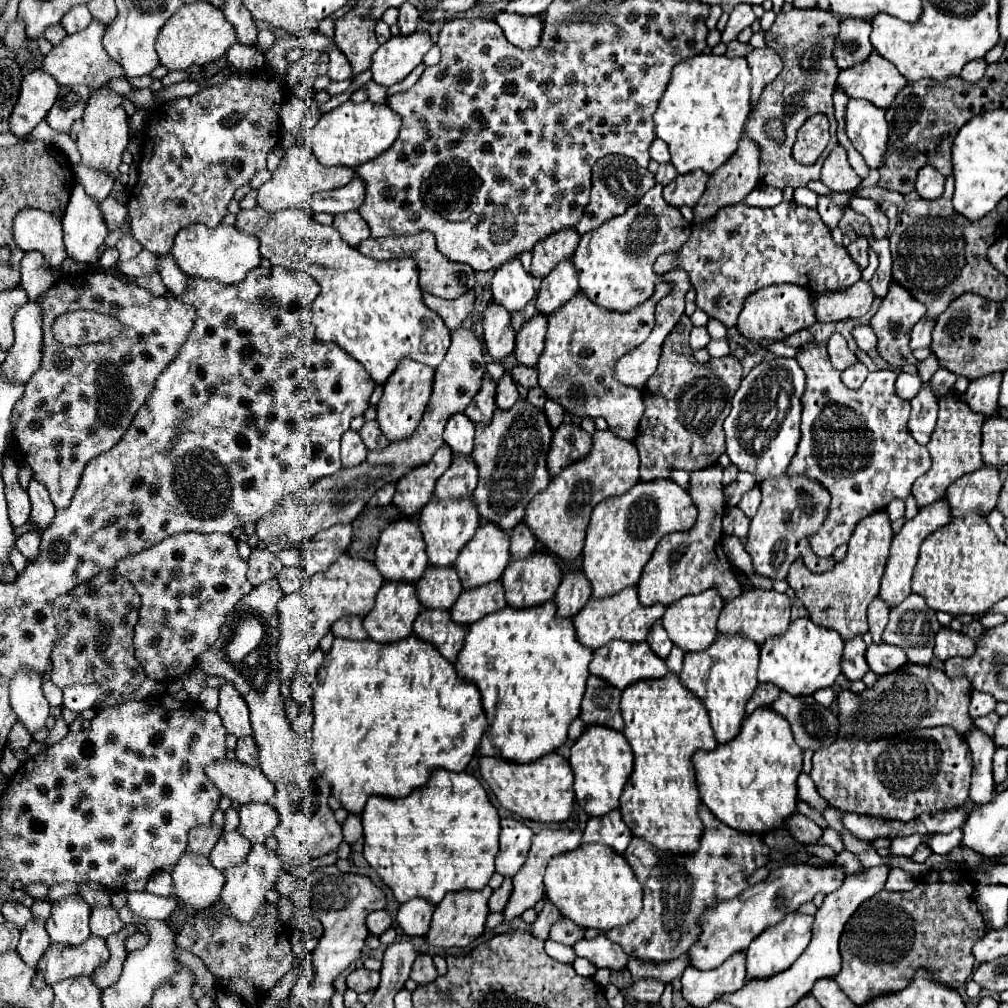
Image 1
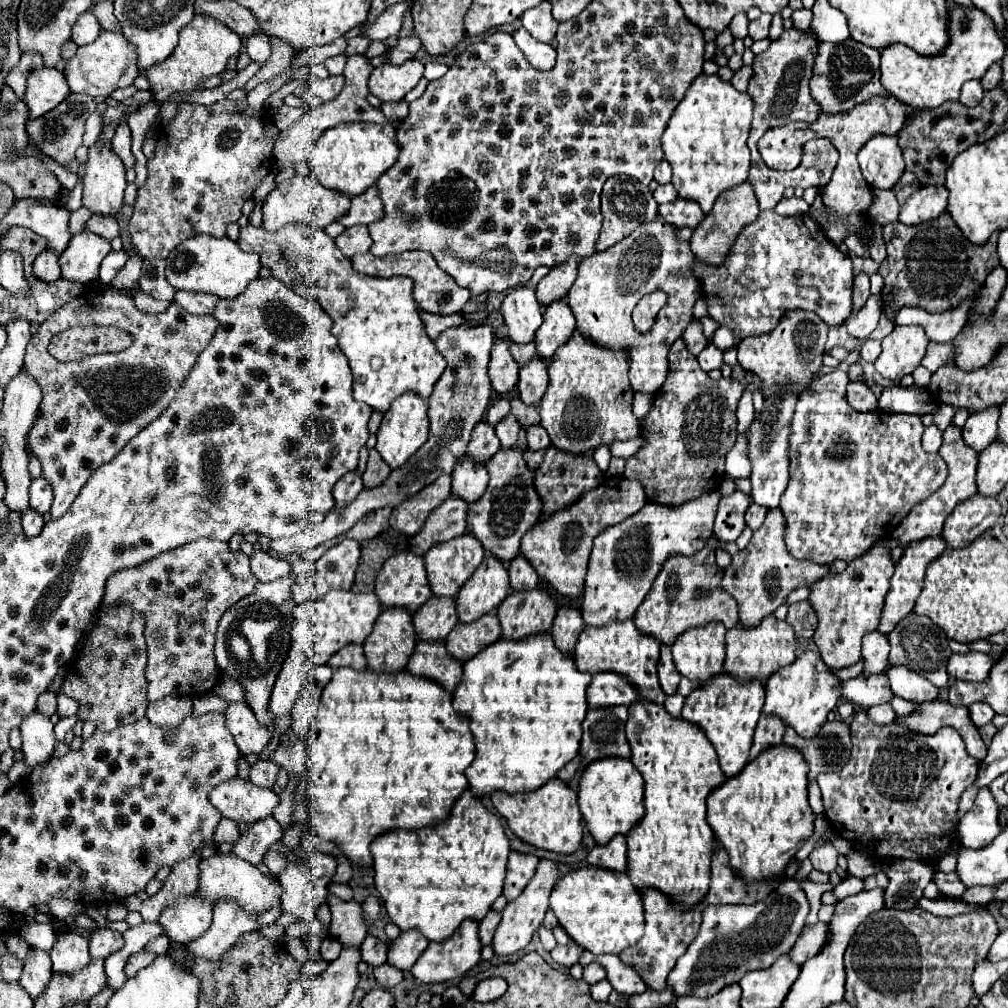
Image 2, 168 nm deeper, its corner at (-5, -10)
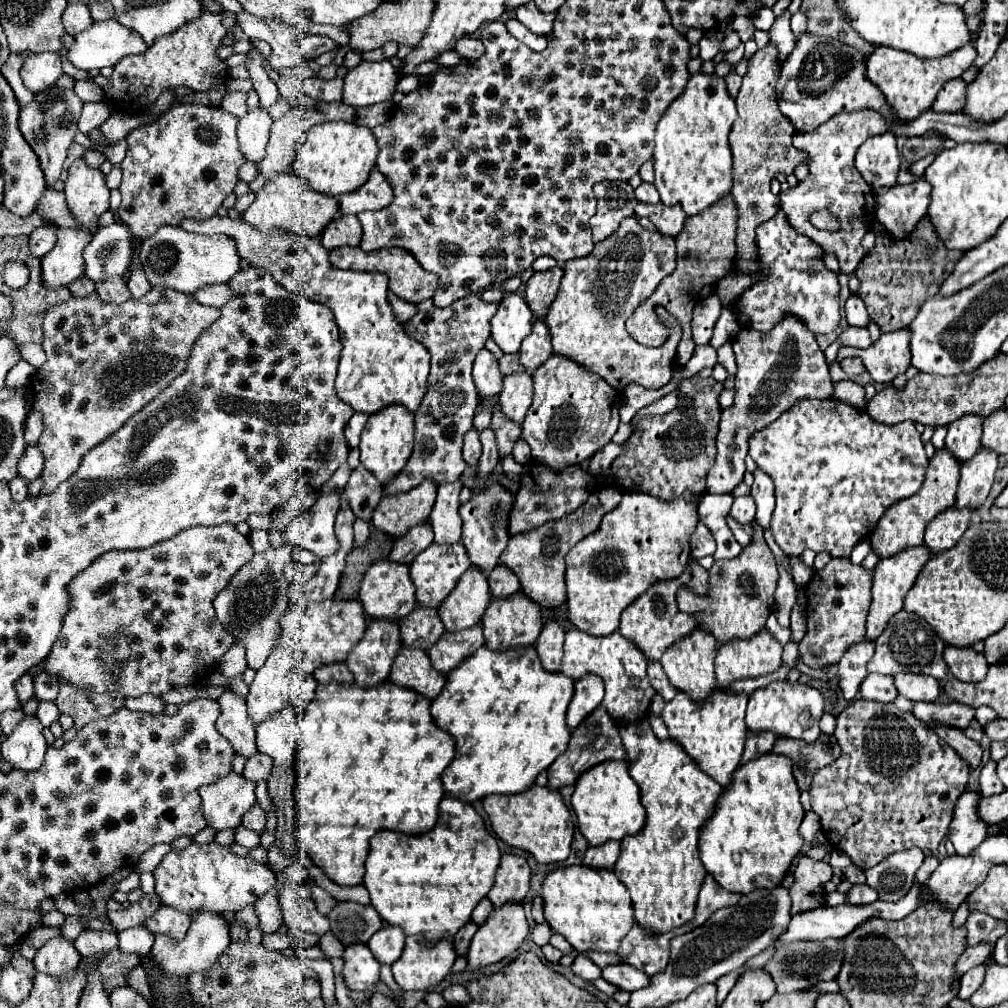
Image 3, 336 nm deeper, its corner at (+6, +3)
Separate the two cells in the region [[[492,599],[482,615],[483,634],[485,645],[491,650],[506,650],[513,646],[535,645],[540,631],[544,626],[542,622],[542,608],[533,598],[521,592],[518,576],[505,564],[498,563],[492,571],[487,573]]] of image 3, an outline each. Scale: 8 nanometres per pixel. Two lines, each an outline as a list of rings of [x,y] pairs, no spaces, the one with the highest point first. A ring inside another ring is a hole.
[[[498,563],[492,571],[487,573],[490,593],[492,597],[506,597],[521,591],[518,576],[505,564]]]
[[[521,591],[511,594],[511,596],[492,597],[481,618],[485,645],[491,650],[506,650],[513,646],[535,645],[544,626],[541,610],[538,602],[534,602],[533,598],[527,597]]]

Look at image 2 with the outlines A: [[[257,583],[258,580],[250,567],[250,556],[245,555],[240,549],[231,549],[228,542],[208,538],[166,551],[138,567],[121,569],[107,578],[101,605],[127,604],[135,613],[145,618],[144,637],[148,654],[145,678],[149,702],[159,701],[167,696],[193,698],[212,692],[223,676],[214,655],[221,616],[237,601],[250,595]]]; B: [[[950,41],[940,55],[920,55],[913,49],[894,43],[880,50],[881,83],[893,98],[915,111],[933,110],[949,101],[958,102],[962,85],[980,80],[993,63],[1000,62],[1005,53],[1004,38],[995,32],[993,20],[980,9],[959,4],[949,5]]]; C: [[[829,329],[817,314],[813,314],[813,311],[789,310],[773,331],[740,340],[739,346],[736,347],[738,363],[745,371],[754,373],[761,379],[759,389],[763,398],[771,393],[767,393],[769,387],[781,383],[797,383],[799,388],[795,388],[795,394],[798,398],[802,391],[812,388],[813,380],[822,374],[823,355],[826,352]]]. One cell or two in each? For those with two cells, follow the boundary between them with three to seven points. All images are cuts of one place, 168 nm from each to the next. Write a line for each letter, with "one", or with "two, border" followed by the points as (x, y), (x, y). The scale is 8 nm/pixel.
A: one
B: one
C: one

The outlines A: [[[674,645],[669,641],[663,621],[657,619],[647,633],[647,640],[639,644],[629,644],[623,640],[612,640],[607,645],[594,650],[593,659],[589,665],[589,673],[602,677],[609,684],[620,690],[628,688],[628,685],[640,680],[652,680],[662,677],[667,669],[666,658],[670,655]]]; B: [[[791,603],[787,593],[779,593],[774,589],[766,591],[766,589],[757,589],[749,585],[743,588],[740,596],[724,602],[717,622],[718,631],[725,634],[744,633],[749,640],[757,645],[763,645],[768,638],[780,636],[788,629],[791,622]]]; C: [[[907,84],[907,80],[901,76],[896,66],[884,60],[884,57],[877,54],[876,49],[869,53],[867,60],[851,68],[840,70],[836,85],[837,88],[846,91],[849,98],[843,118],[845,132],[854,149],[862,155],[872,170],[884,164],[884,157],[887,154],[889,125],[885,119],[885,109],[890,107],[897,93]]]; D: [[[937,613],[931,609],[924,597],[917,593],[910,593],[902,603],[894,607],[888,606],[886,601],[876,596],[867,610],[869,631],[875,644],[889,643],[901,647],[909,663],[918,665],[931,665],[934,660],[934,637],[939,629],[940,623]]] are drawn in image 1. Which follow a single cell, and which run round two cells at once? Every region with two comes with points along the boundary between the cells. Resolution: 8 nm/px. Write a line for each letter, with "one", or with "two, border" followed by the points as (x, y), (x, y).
A: two, border (646, 641), (647, 645), (664, 659)
B: one
C: two, border (849, 98), (867, 99), (884, 109)
D: two, border (890, 608), (887, 622), (880, 635), (881, 641)

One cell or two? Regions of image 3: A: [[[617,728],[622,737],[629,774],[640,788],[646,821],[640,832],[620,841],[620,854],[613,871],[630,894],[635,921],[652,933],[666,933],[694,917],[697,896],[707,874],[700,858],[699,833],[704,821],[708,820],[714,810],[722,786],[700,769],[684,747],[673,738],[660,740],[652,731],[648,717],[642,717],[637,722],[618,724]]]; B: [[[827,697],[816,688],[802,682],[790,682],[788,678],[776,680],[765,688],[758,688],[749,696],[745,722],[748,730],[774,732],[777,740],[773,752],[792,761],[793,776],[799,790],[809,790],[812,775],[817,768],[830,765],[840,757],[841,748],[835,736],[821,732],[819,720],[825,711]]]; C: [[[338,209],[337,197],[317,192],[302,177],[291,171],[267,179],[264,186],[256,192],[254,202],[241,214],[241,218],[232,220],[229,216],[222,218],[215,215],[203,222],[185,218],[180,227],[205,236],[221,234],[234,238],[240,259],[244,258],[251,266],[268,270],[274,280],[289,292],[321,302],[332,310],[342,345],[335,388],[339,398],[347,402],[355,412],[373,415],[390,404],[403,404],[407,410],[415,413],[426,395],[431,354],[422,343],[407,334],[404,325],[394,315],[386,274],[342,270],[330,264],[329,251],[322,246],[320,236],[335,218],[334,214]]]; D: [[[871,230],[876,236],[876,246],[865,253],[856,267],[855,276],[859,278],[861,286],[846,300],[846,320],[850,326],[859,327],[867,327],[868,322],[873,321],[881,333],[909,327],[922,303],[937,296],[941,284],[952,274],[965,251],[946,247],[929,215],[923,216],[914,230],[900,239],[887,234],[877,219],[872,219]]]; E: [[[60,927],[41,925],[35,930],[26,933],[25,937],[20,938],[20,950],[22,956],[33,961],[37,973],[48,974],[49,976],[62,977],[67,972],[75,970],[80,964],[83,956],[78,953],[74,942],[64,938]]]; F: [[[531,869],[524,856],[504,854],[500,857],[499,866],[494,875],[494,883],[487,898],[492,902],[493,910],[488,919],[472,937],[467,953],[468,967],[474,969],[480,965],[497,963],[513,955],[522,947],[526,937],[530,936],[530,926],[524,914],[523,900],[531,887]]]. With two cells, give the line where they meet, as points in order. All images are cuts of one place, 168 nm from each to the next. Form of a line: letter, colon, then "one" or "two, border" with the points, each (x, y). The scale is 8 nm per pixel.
A: one
B: two, border (821, 732), (813, 741), (788, 736), (777, 737)
C: two, border (241, 218), (262, 232), (271, 232), (275, 228), (281, 228), (301, 236), (319, 236)
D: two, border (857, 293), (865, 305), (871, 320)
E: two, border (60, 935), (51, 937), (35, 953), (32, 958), (33, 960)
F: two, border (522, 901), (509, 900), (493, 907)

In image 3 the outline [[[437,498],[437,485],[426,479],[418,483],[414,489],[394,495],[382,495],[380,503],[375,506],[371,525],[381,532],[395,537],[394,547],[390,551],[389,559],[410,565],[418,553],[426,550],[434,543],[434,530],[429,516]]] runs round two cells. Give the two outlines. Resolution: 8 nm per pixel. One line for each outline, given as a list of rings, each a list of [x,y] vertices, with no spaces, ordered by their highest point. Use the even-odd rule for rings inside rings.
[[[430,479],[418,483],[418,486],[410,491],[401,494],[382,495],[380,503],[378,506],[375,506],[371,525],[378,528],[381,532],[386,532],[386,534],[390,534],[395,539],[398,539],[399,536],[406,534],[409,528],[422,524],[424,521],[429,521],[436,498],[437,485],[434,481],[430,481]]]
[[[424,521],[422,524],[409,528],[406,534],[395,539],[389,559],[410,565],[418,553],[434,543],[434,536],[430,521]]]

